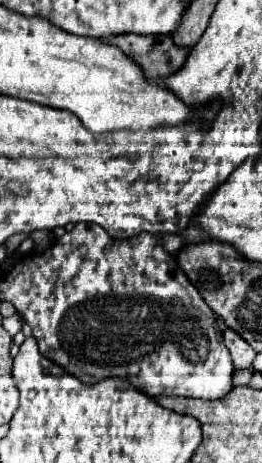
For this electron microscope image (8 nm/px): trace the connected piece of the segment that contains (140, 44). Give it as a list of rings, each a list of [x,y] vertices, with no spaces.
[[[120,34],[108,40],[110,44],[118,46],[122,52],[132,56],[142,68],[148,78],[156,82],[166,80],[168,76],[176,74],[188,58],[190,48],[176,46],[172,36],[140,36],[140,34]]]

